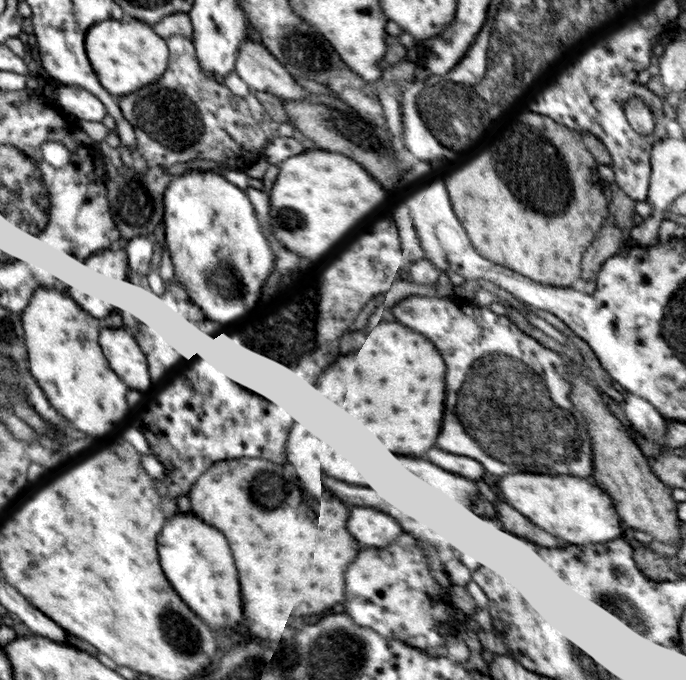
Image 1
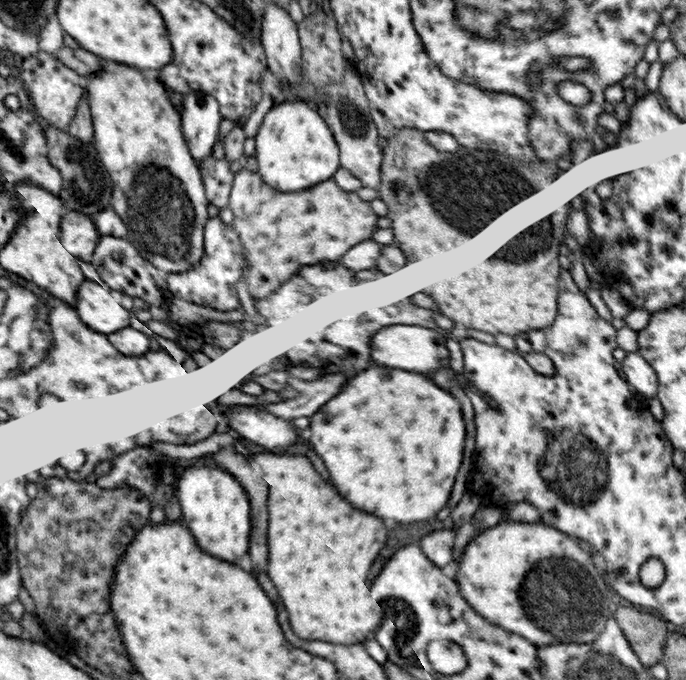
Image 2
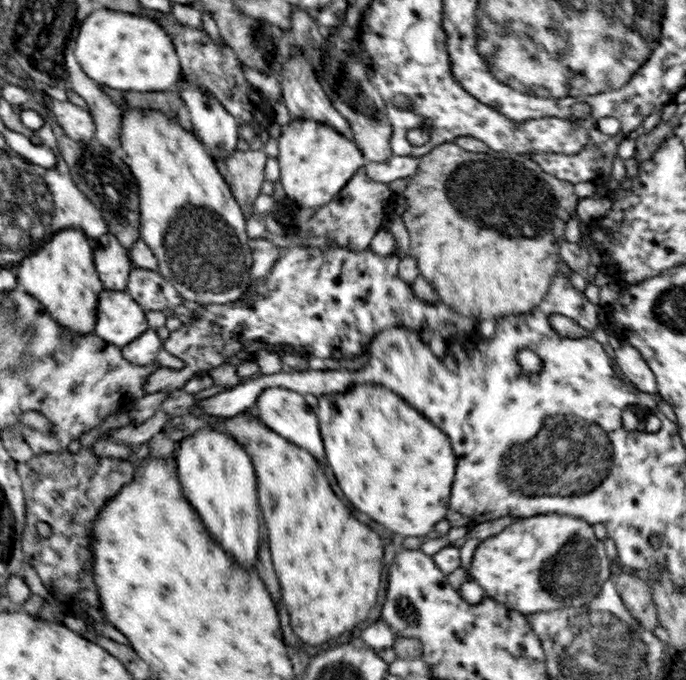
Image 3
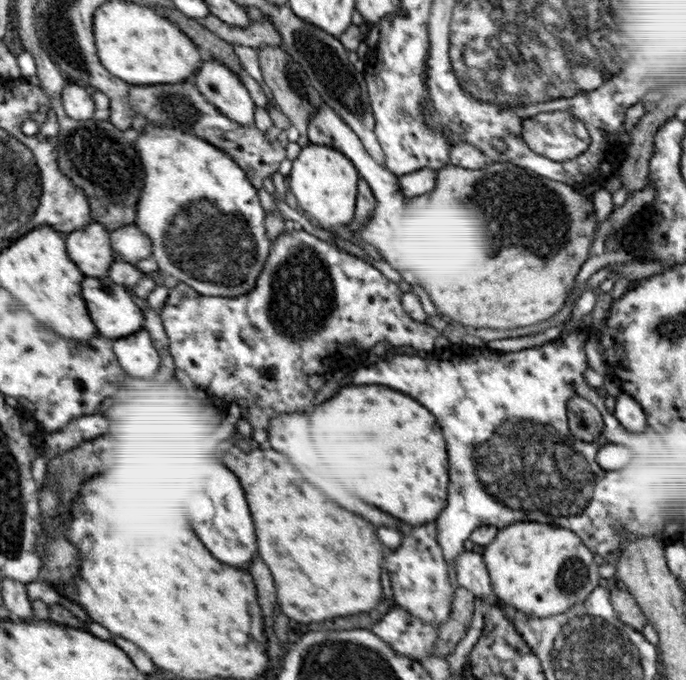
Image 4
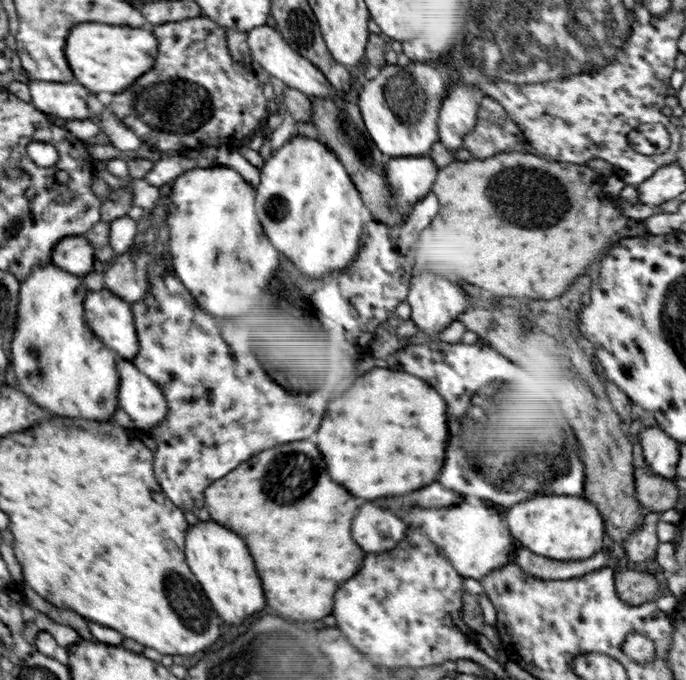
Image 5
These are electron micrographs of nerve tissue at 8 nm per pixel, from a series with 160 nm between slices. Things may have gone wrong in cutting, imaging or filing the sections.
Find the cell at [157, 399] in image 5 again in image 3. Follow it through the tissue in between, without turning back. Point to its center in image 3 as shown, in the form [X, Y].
[144, 348]

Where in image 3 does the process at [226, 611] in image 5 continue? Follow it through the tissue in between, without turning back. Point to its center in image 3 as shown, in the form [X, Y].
[221, 480]

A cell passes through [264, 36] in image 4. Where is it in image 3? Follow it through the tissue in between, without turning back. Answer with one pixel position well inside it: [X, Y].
[275, 9]

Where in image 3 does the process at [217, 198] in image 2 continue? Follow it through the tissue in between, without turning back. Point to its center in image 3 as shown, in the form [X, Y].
[245, 176]

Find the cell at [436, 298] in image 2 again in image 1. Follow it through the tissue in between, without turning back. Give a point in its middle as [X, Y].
[521, 196]

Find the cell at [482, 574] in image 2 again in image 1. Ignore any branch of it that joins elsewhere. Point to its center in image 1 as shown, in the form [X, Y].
[572, 511]

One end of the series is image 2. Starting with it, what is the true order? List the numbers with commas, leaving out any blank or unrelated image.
2, 3, 4, 1, 5

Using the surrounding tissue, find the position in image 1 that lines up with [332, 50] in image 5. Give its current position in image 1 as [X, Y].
[345, 69]

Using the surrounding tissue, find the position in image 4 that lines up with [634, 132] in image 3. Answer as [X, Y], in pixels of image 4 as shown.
[627, 128]

